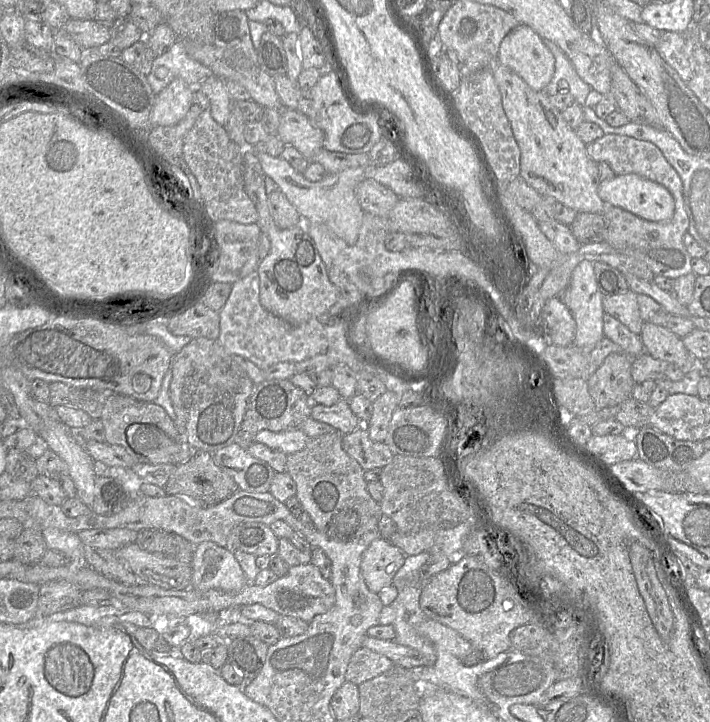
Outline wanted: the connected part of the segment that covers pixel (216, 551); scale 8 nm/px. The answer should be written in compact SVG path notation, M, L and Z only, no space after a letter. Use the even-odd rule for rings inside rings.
M210 541L195 546L192 560L192 589L238 591L247 584L249 582L232 550Z

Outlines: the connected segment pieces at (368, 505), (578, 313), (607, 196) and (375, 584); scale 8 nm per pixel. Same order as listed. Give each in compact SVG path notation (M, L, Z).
M338 430L310 438L306 447L298 452L287 455L286 472L290 474L296 484L296 497L300 501L303 511L311 517L315 528L328 538L338 542L351 542L364 533L378 530L377 524L382 516L380 504L376 502L367 490L364 479L365 470L344 450L342 437Z
M583 260L572 271L570 282L560 296L576 322L573 345L595 346L603 333L603 296L599 291L593 262Z
M637 174L601 180L597 193L606 206L620 207L645 220L668 222L674 215L671 193L663 185Z
M373 540L361 557L360 571L368 589L379 594L392 585L392 580L403 566L406 556L388 540Z

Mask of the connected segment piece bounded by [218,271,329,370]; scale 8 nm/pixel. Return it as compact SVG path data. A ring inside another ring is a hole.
M257 271L232 284L231 293L219 312L218 342L228 353L240 355L265 370L279 362L299 362L328 350L324 320L312 318L305 324L292 325L264 309L259 294Z

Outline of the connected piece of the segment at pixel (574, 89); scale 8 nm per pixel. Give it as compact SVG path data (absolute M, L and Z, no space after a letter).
M542 39L542 42L549 48L555 60L554 73L545 93L548 96L570 93L575 103L585 106L584 101L592 90L590 86L580 79L566 55L555 43L547 39Z

